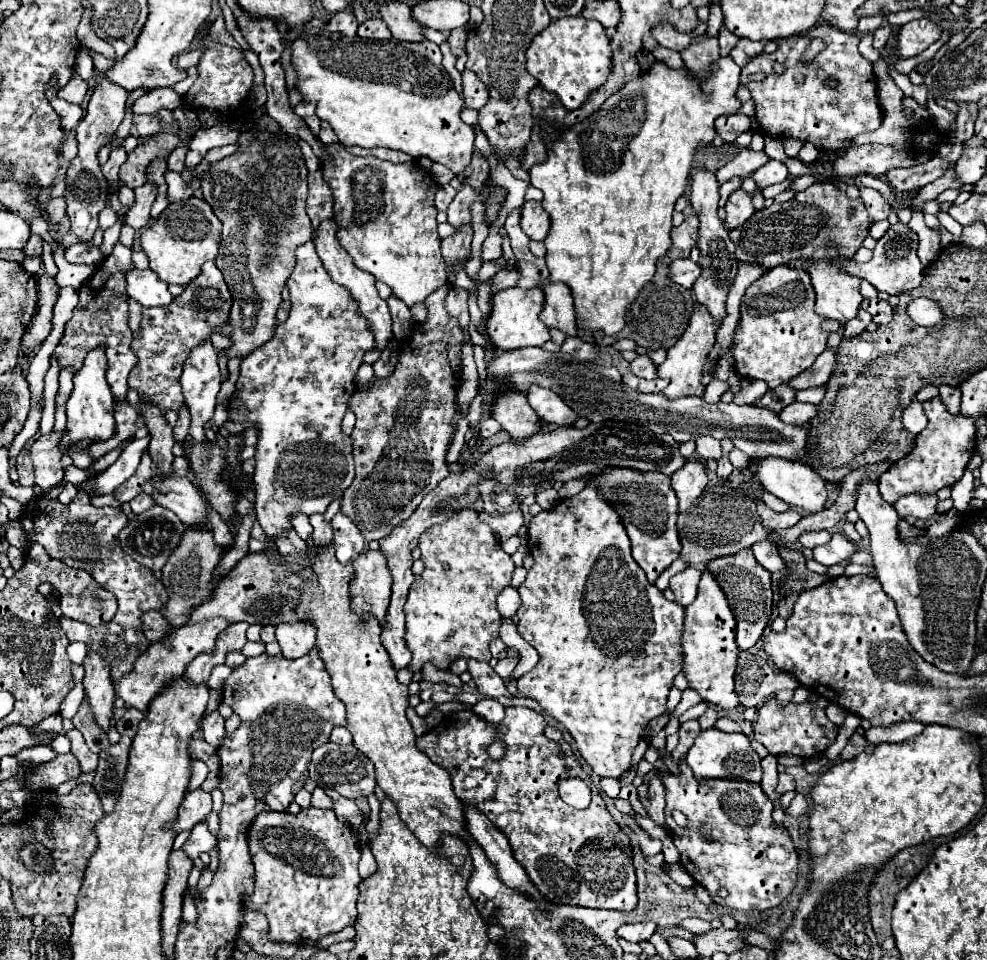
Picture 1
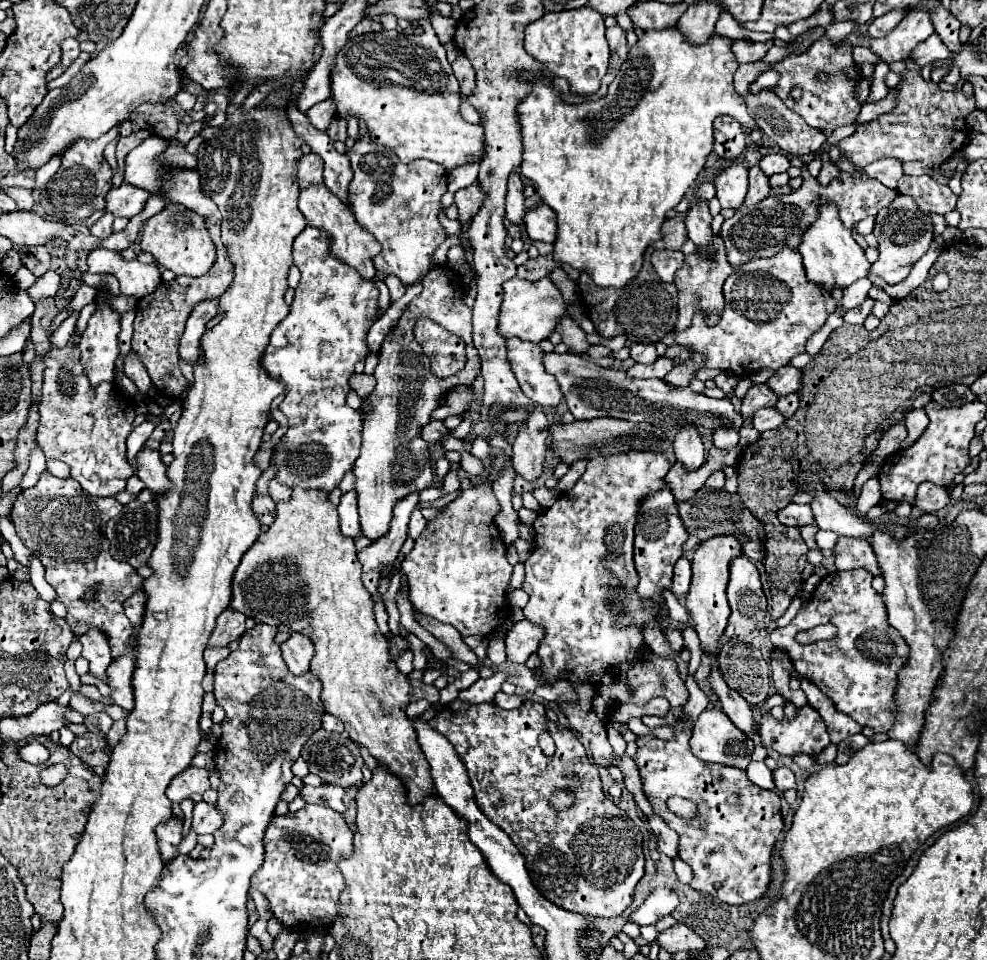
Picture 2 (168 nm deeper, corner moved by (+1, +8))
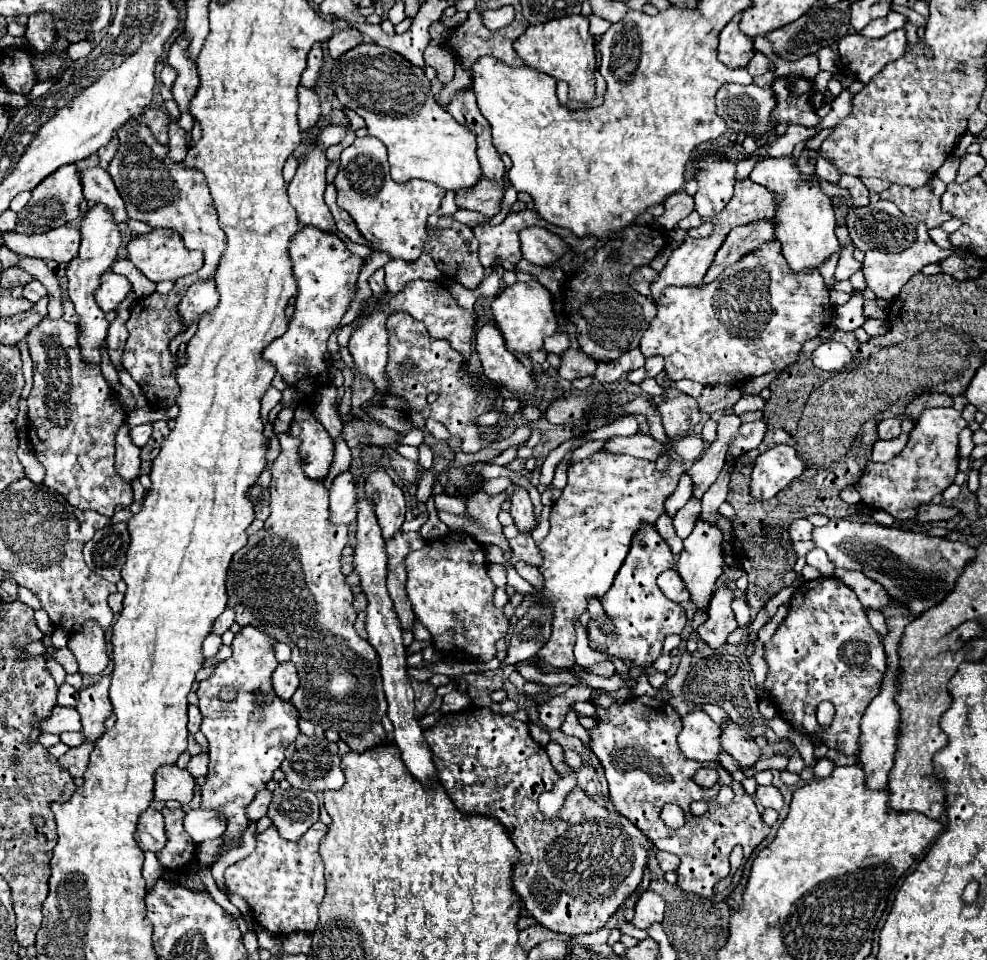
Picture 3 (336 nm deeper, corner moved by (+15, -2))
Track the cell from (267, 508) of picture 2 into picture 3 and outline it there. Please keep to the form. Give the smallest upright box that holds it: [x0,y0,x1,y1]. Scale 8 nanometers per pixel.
[248,483,270,521]

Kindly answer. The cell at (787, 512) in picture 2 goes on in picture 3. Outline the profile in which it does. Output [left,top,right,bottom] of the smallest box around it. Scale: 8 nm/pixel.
[790,519,814,541]

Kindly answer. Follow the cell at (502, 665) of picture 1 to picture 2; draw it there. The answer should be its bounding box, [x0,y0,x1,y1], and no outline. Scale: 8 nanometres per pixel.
[506,621,542,663]

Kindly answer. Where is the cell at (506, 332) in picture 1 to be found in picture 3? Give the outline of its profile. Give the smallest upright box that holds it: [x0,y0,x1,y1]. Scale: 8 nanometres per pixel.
[492,281,558,353]

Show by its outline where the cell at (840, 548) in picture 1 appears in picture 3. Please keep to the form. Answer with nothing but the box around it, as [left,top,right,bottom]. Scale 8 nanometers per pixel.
[834,569,890,611]

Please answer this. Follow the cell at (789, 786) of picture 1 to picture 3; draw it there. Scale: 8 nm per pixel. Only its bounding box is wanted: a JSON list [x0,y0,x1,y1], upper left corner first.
[756,785,782,811]

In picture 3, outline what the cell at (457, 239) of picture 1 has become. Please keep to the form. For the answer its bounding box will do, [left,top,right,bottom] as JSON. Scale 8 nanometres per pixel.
[456,179,504,217]

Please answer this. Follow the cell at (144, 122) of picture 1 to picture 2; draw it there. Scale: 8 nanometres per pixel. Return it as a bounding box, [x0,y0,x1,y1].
[130,103,178,139]

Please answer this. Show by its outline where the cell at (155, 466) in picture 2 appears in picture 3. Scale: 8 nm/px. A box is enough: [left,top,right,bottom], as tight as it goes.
[116,421,140,483]

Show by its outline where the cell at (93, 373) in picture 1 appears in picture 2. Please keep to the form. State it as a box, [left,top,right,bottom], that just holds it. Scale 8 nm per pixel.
[80,307,120,387]

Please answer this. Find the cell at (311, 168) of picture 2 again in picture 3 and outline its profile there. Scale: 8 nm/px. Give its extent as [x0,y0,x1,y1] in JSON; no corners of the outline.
[320,123,350,147]

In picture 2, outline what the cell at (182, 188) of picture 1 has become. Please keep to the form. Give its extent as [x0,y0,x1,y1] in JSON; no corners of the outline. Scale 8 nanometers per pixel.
[106,183,152,217]

